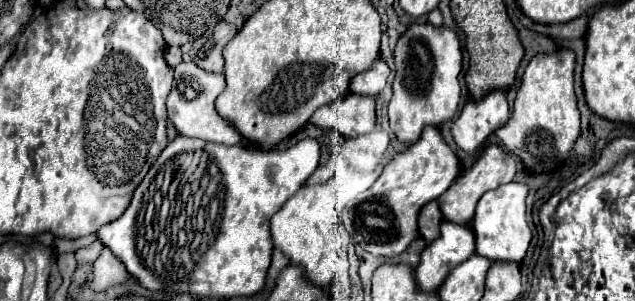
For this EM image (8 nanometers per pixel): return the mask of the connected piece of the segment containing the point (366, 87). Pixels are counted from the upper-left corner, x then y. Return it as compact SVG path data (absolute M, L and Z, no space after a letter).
M383 58L373 62L373 66L361 74L357 74L351 80L351 92L355 94L365 94L365 96L377 96L387 82L389 76L389 66Z

